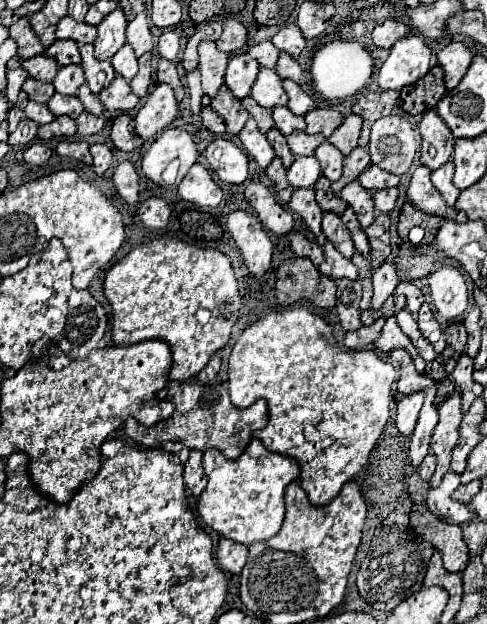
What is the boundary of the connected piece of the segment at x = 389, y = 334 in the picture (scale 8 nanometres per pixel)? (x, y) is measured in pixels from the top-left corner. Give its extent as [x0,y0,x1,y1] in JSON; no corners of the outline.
[374,315,426,371]

